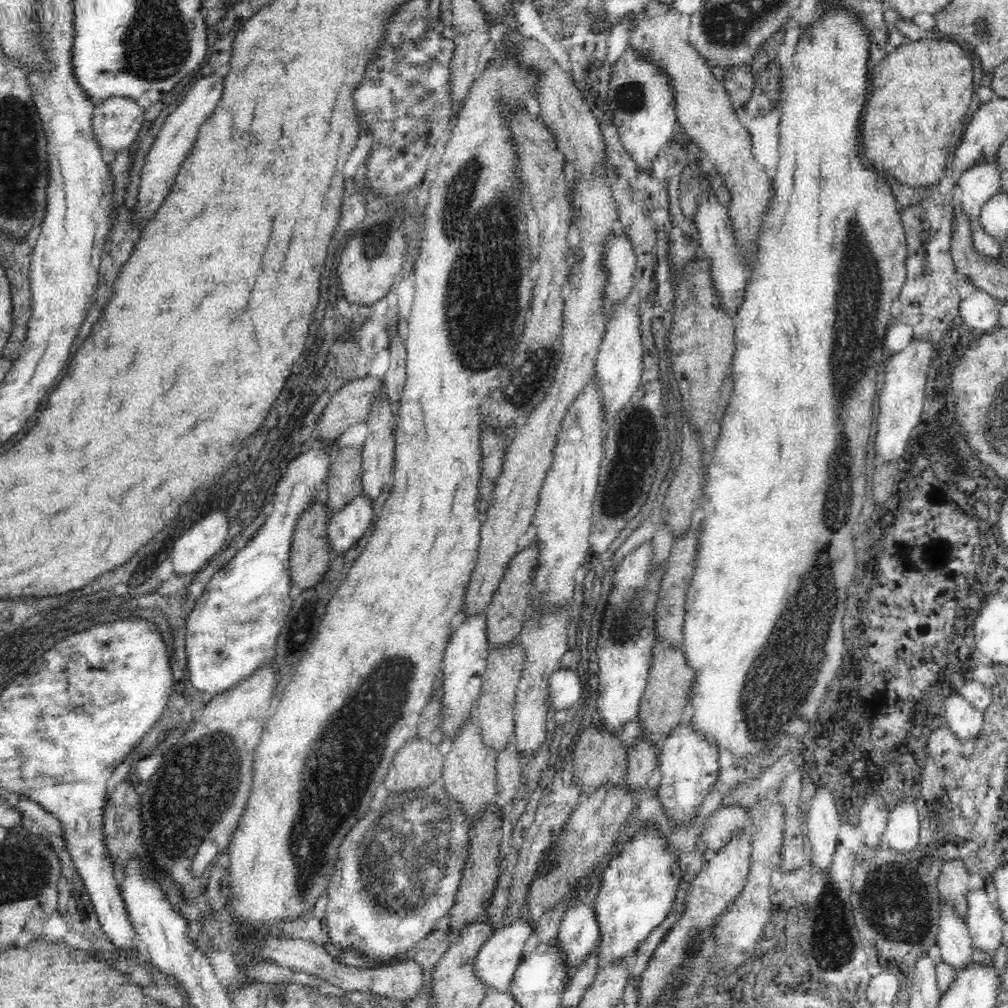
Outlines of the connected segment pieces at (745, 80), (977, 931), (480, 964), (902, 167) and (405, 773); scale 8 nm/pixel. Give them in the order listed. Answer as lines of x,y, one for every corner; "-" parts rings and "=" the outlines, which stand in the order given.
738,64
730,68
712,68
714,77
722,82
729,94
732,106
735,110
746,107
755,86
755,78
752,76
750,64
=
984,887
970,891
967,896
967,924
974,948
993,956
1002,943
1004,920
1001,912
992,906
=
528,921
500,924
478,951
476,973
487,986
503,991
511,986
516,969
532,939
=
910,40
878,62
872,72
872,93
862,118
862,152
870,166
889,171
896,183
908,187
928,188
938,184
945,175
950,145
965,124
965,114
974,94
971,58
960,44
952,44
952,40
=
412,736
396,752
385,774
384,790
410,791
423,783
440,778
445,762
445,750
428,741
428,737

